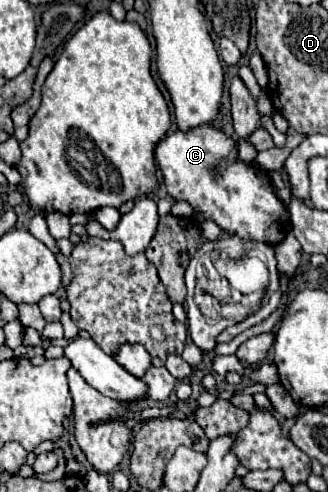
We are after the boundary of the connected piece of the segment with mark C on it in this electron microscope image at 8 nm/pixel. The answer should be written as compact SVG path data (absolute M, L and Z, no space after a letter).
M212 125L196 127L192 131L174 131L172 135L166 135L154 151L156 163L162 169L164 183L168 193L176 201L190 203L196 211L204 213L206 219L212 219L218 223L224 231L232 235L240 235L244 239L268 239L268 243L280 243L290 231L288 231L288 209L284 203L276 197L270 179L264 171L254 169L252 165L238 163L236 161L236 143L228 139L220 129Z

